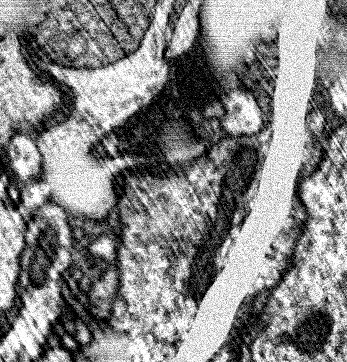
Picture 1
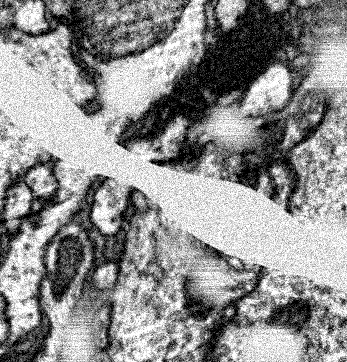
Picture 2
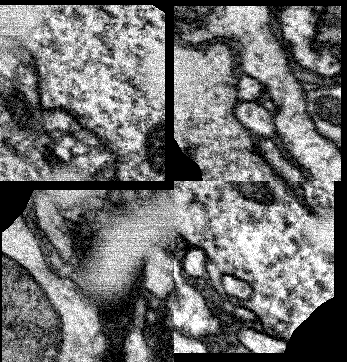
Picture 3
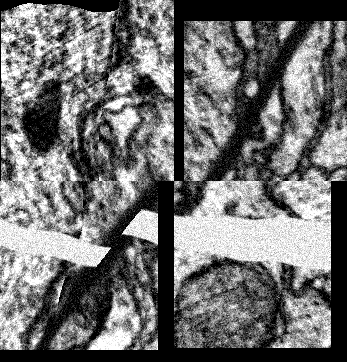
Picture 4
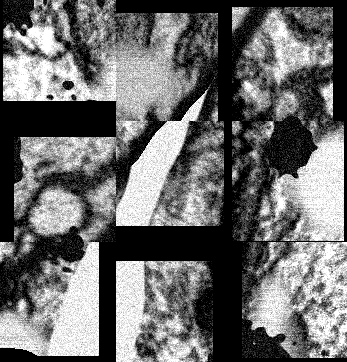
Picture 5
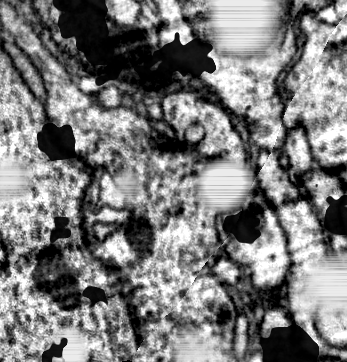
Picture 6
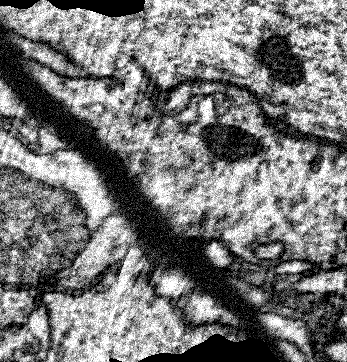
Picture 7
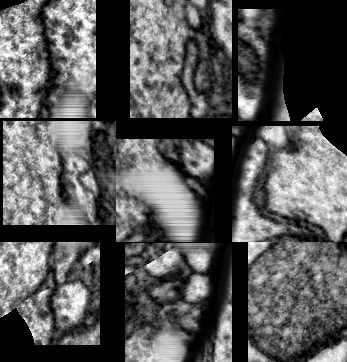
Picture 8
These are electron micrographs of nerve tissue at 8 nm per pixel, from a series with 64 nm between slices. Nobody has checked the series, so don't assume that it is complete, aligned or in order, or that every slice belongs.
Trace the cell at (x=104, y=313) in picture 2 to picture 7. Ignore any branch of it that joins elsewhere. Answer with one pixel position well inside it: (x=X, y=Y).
(x=274, y=250)

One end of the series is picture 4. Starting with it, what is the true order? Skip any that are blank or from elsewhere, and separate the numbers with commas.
4, 6, 7, 3, 2, 1, 8, 5

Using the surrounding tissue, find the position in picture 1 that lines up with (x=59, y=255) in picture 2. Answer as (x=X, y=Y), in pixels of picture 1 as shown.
(x=40, y=226)

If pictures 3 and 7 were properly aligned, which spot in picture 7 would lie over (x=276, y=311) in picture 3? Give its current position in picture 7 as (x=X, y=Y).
(x=321, y=249)

